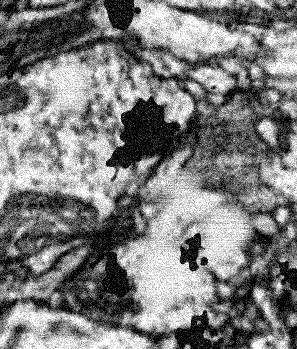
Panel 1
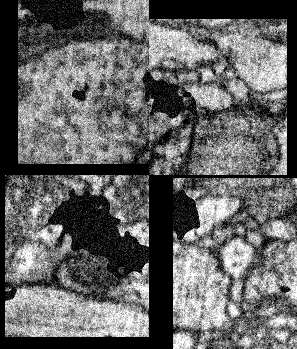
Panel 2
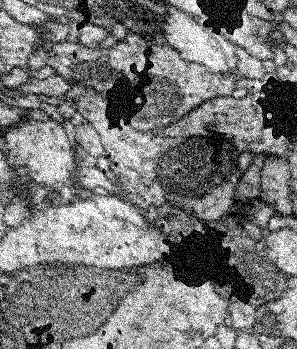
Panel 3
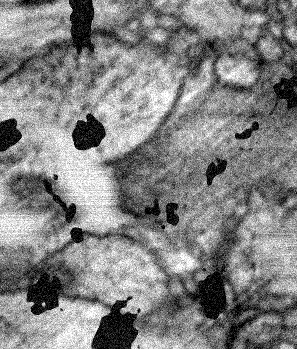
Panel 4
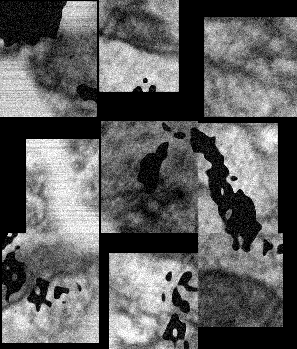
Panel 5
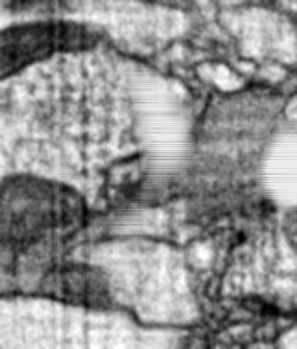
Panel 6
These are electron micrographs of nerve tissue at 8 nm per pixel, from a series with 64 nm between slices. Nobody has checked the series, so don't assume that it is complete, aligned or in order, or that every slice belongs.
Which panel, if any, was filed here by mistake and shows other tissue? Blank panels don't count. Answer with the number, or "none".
3

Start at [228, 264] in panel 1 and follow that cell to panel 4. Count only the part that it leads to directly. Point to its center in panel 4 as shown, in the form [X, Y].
[177, 260]

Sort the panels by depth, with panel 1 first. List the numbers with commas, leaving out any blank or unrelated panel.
1, 2, 6, 5, 4

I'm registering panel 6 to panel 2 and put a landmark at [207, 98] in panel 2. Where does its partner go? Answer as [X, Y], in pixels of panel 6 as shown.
[218, 79]

